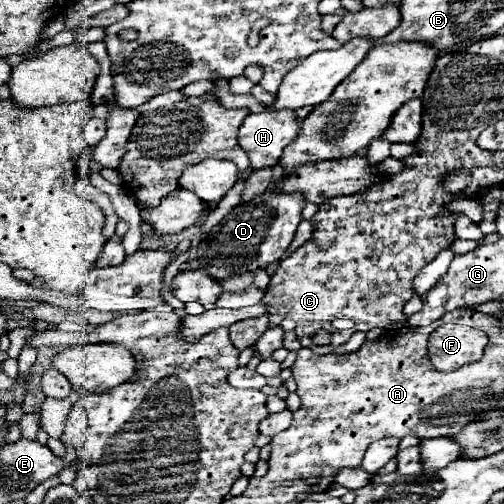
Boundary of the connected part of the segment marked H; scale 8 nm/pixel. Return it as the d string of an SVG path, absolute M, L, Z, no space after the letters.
M266 107L262 113L250 113L244 119L244 125L238 129L238 143L240 147L248 153L252 169L262 169L262 167L272 167L278 163L284 147L292 143L302 131L302 119L296 117L296 111L292 109L272 109Z

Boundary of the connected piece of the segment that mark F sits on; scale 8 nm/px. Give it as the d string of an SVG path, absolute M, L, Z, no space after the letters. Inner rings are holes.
M446 323L434 329L428 339L430 359L438 371L454 371L482 357L488 337L480 329Z

